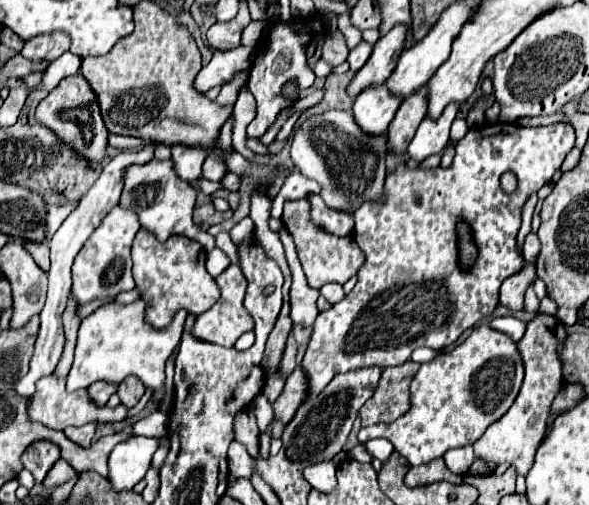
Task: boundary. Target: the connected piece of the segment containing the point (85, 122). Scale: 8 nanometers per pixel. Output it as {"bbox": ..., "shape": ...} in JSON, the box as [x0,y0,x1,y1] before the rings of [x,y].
{"bbox":[36,74,108,166],"shape":[[[82,74],[64,78],[36,108],[36,120],[42,126],[48,126],[64,144],[68,144],[76,154],[84,156],[90,166],[98,166],[104,160],[108,146],[108,130],[100,116],[100,104],[96,92],[90,90],[88,80]]]}

